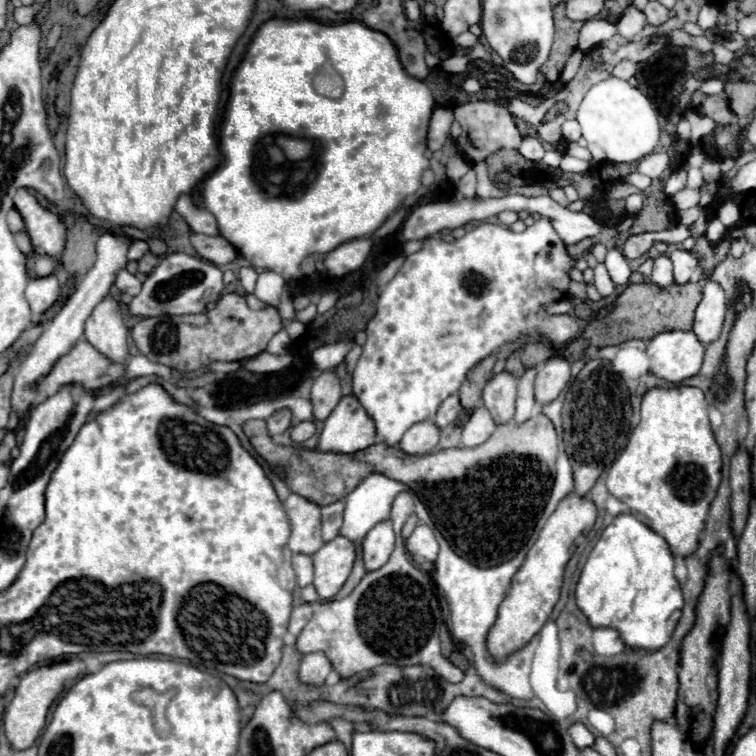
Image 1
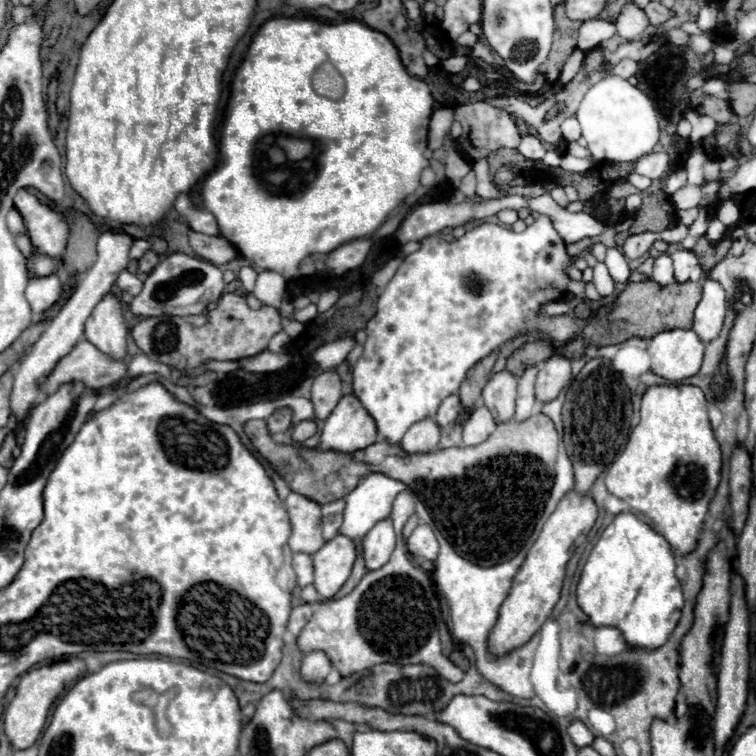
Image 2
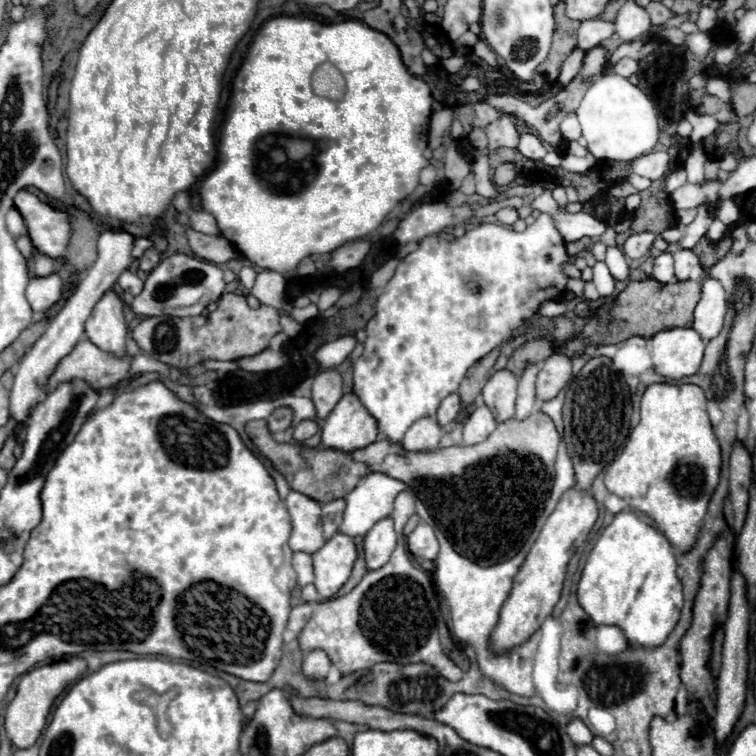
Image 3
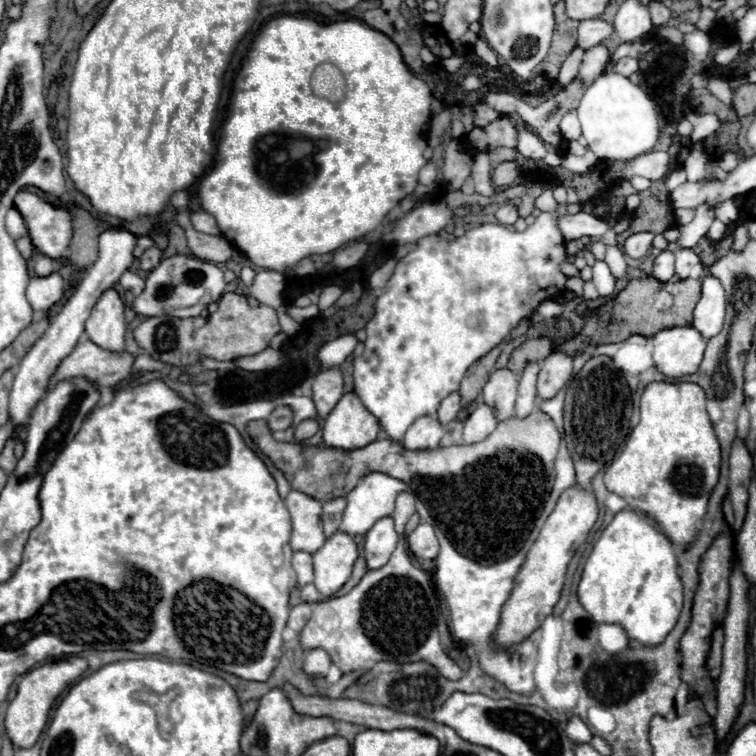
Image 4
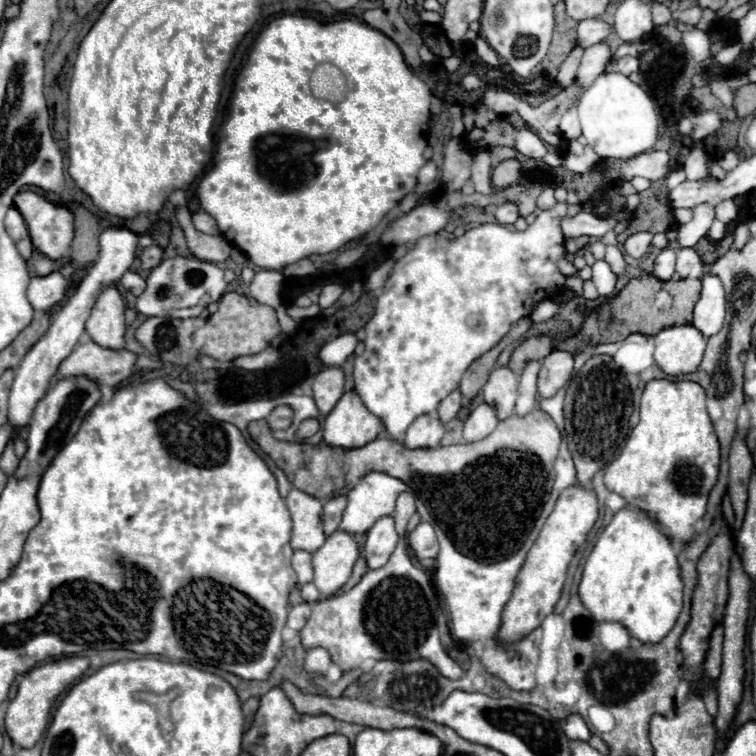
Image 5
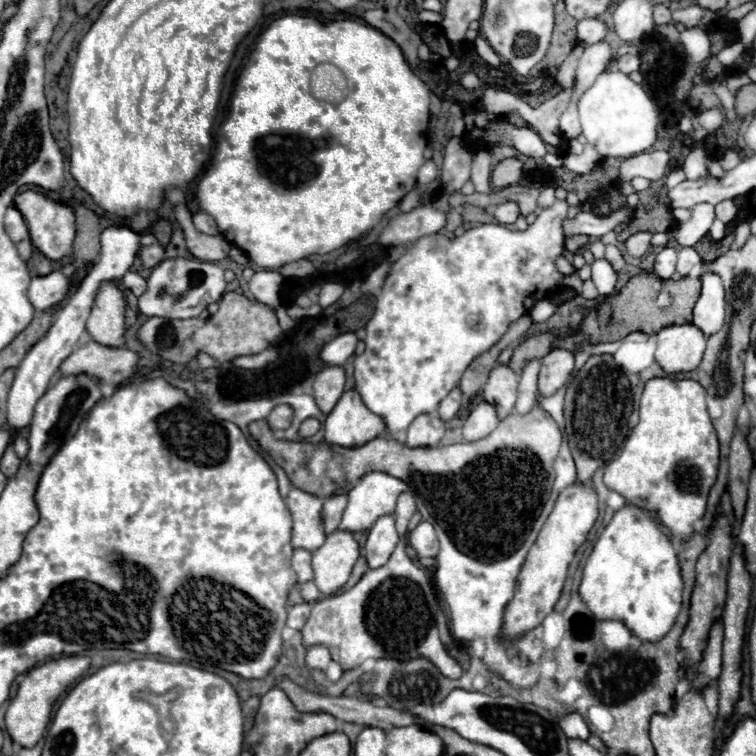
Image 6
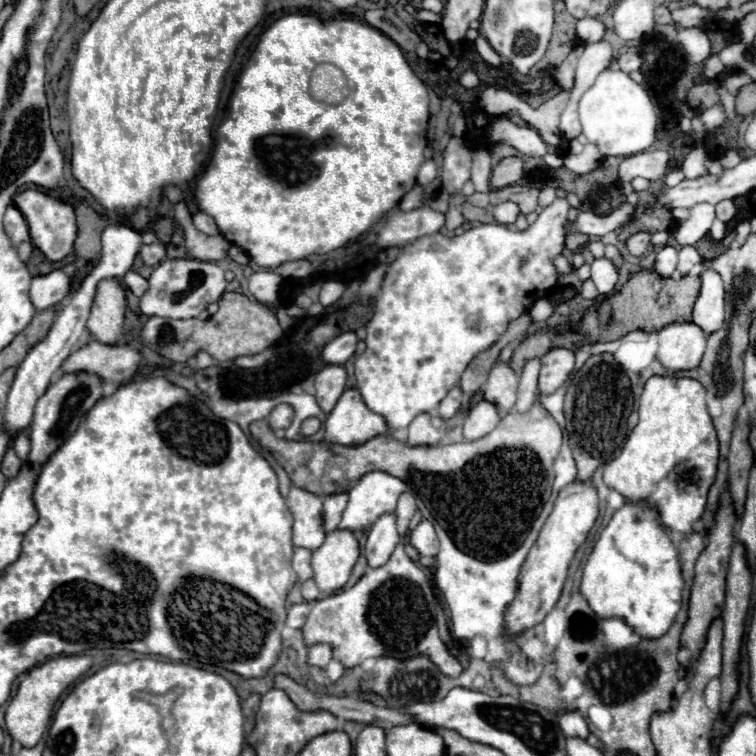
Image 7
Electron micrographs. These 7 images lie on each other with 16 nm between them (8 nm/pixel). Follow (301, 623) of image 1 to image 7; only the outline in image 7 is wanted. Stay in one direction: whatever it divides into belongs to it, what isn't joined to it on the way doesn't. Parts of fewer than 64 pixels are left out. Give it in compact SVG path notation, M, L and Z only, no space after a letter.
M294 604L288 608L288 618L286 618L286 626L290 628L302 628L306 622L306 616L310 612L310 604Z

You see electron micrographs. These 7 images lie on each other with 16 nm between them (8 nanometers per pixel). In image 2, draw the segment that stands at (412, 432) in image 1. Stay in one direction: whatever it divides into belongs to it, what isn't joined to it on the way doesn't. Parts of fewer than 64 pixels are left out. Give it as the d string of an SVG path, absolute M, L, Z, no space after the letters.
M424 418L408 428L400 446L406 452L432 452L438 448L440 436L442 436L442 428L436 424L436 420Z

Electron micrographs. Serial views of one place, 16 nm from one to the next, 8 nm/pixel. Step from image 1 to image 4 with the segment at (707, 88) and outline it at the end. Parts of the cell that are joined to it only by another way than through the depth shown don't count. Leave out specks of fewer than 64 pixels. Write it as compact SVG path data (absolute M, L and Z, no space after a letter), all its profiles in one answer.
M712 76L708 80L708 90L718 96L728 108L732 108L732 90L728 88L728 82L724 78L718 78L718 76Z

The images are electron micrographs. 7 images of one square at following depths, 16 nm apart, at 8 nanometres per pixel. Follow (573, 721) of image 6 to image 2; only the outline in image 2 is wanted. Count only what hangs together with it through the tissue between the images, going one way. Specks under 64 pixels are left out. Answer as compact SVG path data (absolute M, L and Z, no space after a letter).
M574 720L570 726L568 726L568 734L570 734L570 738L572 738L572 742L578 746L578 748L582 748L584 744L592 744L592 740L594 740L594 736L592 736L592 732L586 728L586 724L584 722L580 722L580 720Z

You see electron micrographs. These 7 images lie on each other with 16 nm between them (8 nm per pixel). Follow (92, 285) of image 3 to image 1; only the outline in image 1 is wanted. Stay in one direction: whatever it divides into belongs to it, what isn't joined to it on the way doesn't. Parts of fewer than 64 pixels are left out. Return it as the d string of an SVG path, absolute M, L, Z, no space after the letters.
M104 232L98 238L98 246L96 246L98 260L96 260L96 264L78 280L74 294L68 298L68 302L58 312L58 316L54 320L50 320L50 324L46 326L44 334L32 346L34 350L30 350L30 354L26 354L26 358L22 360L22 364L16 370L16 380L14 380L14 390L12 390L12 410L18 414L18 418L24 418L24 414L38 402L36 384L40 380L44 380L44 376L54 368L56 360L60 356L68 354L72 350L72 346L82 338L84 322L92 314L94 306L110 292L110 286L116 280L116 272L120 272L120 268L126 268L130 244L132 244L132 240L128 236L114 234L114 232Z

